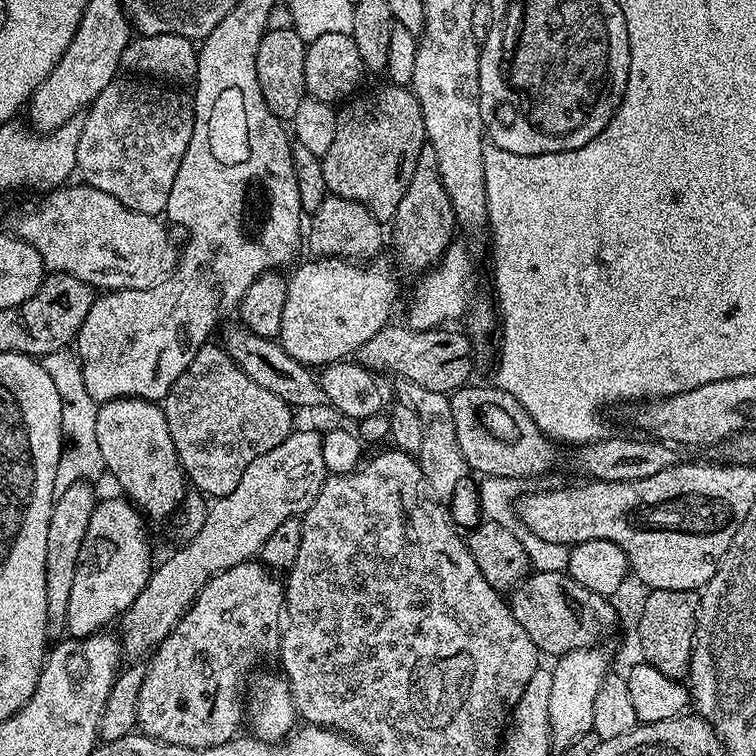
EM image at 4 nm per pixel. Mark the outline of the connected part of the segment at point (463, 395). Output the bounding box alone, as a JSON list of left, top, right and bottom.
[451,386,557,481]

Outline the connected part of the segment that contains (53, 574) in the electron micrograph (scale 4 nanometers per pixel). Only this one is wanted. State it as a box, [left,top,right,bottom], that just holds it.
[46,483,98,633]

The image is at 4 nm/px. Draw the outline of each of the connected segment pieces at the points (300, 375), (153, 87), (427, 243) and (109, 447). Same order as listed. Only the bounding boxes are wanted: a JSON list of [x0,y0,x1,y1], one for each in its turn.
[[222,327,325,410],[75,76,195,216],[390,147,457,274],[98,398,186,521]]

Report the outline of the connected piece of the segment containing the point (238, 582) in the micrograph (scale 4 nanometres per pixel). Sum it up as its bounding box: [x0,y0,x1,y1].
[136,558,284,748]

